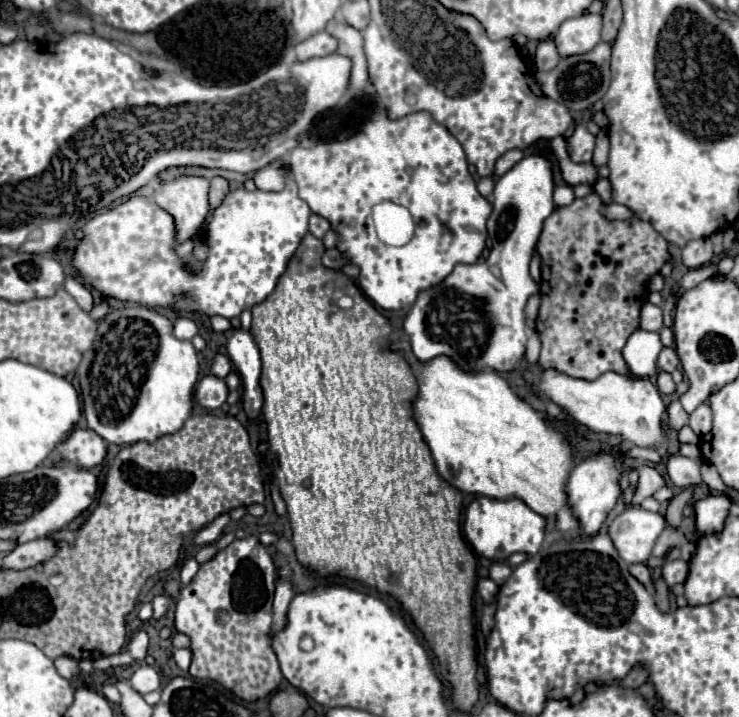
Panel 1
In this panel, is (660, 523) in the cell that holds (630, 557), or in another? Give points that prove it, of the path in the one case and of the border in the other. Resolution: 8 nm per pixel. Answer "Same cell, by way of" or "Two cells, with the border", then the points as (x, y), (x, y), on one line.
Same cell, by way of (633, 538)

